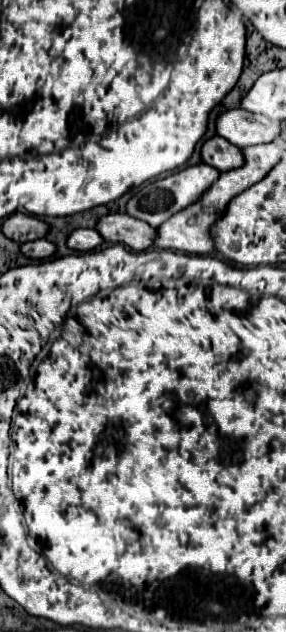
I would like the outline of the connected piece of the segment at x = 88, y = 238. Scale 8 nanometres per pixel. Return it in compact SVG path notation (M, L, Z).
M83 228L73 230L69 234L69 238L67 238L67 246L71 250L77 250L77 252L89 252L89 250L97 248L101 242L103 242L103 238L99 236L99 232L91 230L91 228L87 228L87 230L83 230Z

